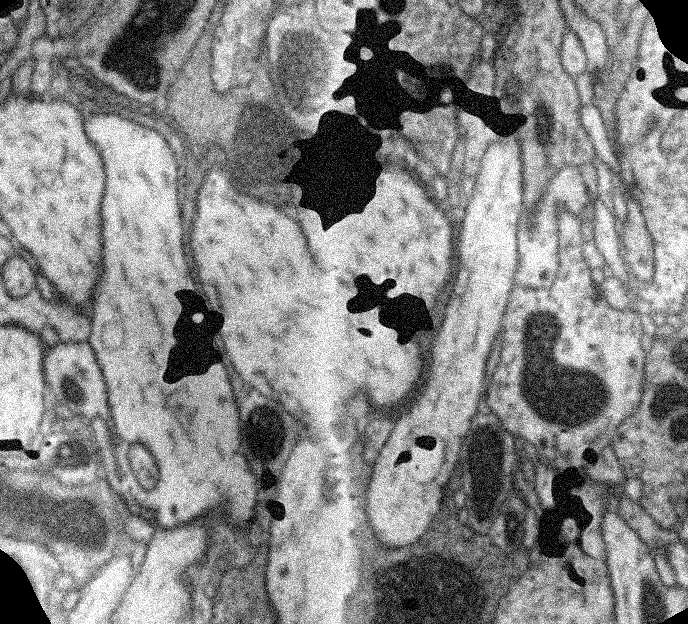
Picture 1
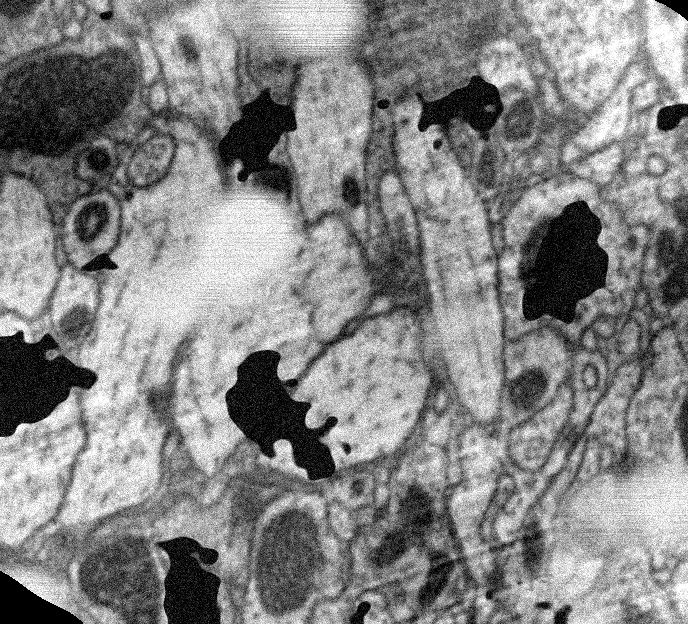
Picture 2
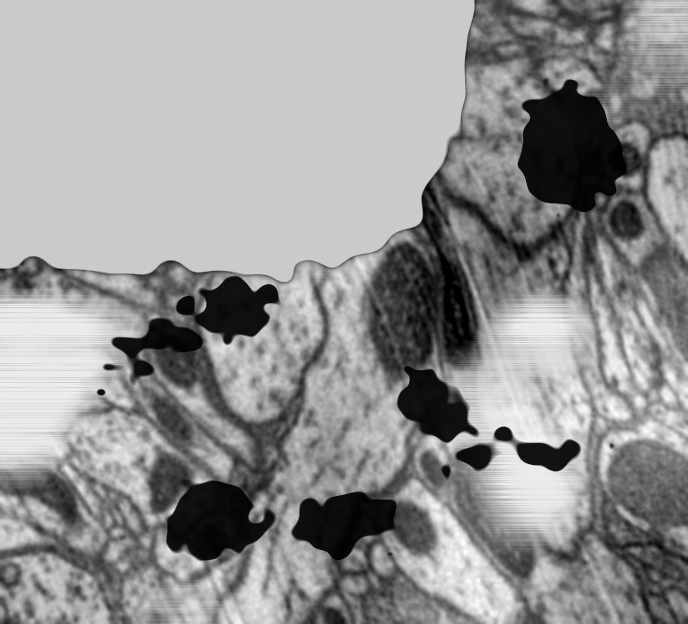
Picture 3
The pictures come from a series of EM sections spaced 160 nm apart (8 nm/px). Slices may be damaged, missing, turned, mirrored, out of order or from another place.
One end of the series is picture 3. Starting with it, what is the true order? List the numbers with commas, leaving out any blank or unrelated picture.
3, 1, 2

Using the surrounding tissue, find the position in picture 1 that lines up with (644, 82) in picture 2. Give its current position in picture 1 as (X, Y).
(632, 548)

